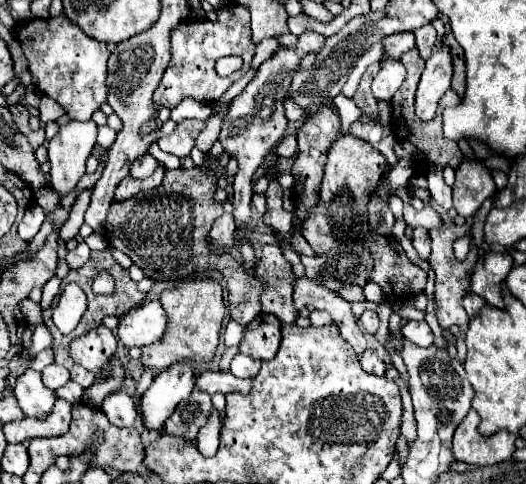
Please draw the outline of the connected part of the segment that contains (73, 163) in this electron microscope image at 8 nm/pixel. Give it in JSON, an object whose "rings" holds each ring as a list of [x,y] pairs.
{"rings":[[[71,120],[59,128],[57,136],[49,142],[51,162],[51,186],[59,194],[67,194],[75,188],[85,174],[85,160],[91,154],[97,138],[97,124],[93,120]]]}

